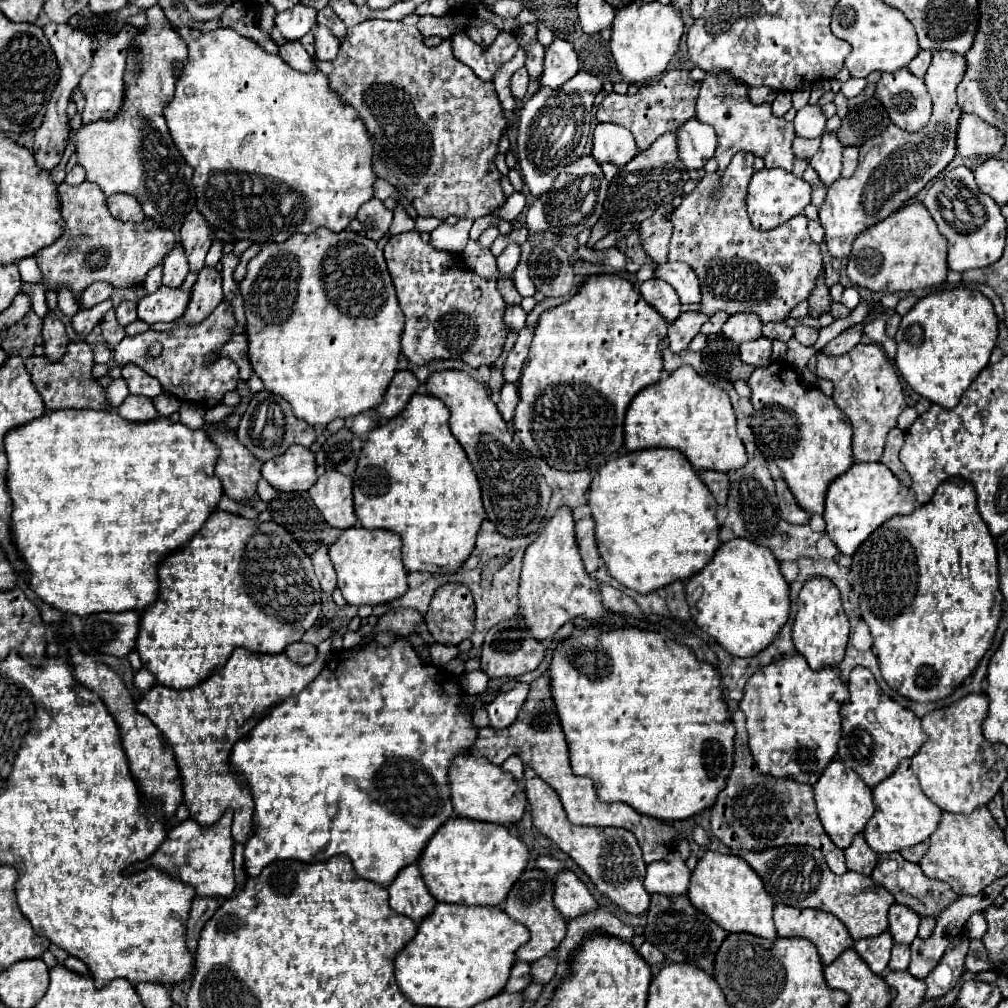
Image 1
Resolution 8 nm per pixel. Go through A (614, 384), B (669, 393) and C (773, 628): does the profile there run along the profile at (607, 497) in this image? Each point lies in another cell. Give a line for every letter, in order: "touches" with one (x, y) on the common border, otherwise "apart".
A: touches (606, 462)
B: touches (669, 448)
C: touches (705, 564)

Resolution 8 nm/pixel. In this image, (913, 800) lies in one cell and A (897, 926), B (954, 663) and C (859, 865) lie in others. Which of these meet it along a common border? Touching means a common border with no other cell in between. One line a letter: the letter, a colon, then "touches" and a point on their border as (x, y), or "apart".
A: apart
B: apart
C: touches (868, 845)

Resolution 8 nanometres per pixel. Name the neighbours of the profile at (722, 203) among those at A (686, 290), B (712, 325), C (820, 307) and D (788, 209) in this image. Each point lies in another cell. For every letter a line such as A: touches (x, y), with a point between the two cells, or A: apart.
A: touches (696, 276)
B: touches (721, 310)
C: touches (815, 286)
D: touches (750, 217)

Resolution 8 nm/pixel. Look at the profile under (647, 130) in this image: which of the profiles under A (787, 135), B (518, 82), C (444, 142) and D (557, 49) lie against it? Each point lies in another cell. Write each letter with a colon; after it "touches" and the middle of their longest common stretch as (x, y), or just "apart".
A: touches (696, 99)
B: apart
C: apart
D: apart

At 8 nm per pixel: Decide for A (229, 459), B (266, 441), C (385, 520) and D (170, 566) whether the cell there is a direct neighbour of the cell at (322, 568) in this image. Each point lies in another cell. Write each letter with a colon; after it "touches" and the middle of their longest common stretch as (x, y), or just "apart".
A: apart
B: apart
C: apart
D: touches (315, 573)

